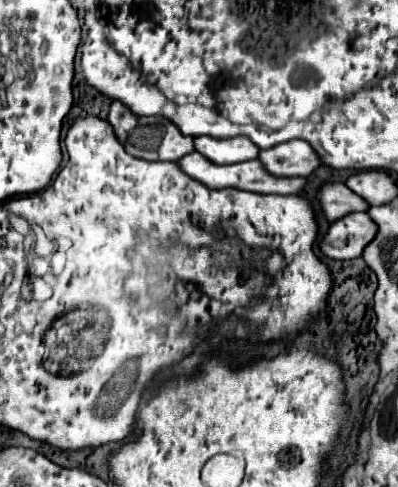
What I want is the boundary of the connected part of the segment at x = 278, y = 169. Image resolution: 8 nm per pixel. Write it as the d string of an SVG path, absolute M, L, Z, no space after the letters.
M304 139L288 141L260 151L258 159L276 177L308 177L322 165L316 151Z

